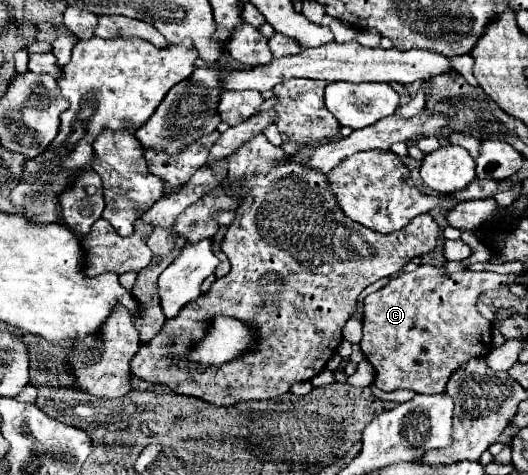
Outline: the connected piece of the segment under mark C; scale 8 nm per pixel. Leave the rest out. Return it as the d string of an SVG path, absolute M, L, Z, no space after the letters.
M421 265L415 271L401 275L399 279L391 279L383 289L365 297L365 315L363 315L363 339L361 349L365 359L375 369L373 385L381 391L395 389L411 389L415 393L433 395L443 393L449 375L461 367L471 357L487 355L491 351L491 323L483 319L477 309L477 297L485 291L497 291L509 283L509 275L501 275L495 271L461 271L461 273L445 273L433 265Z

